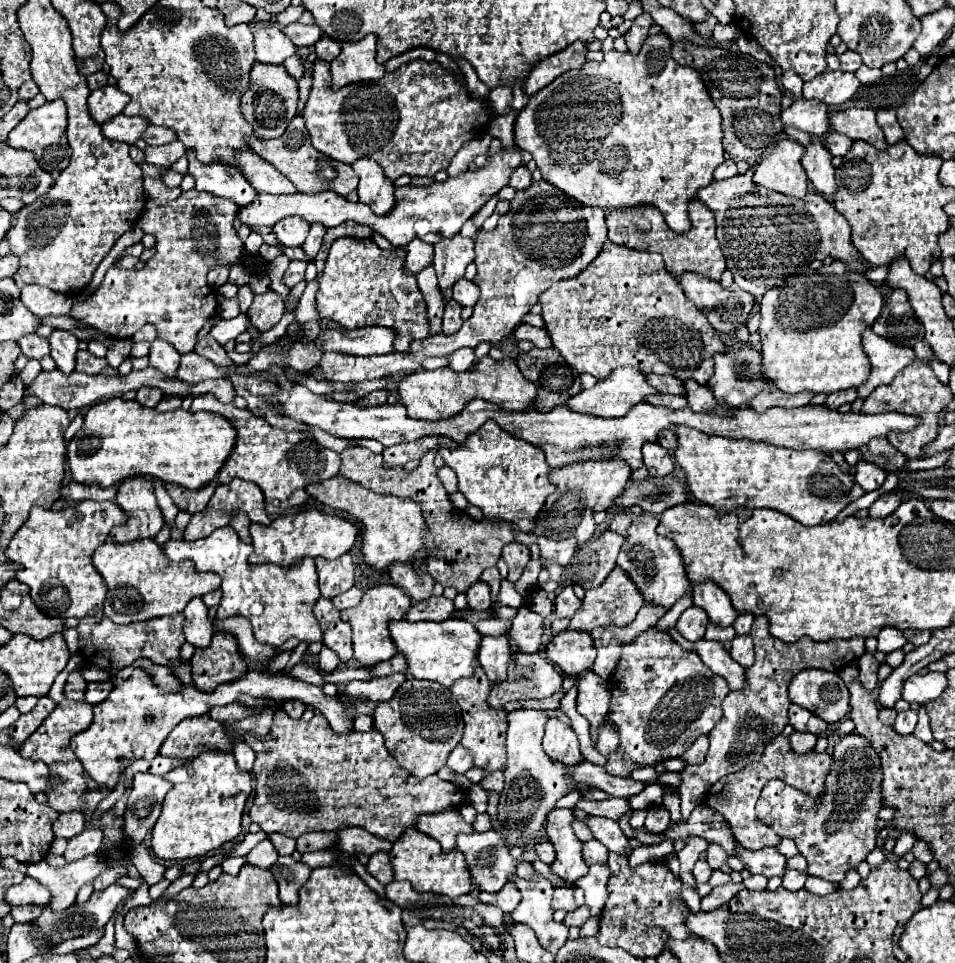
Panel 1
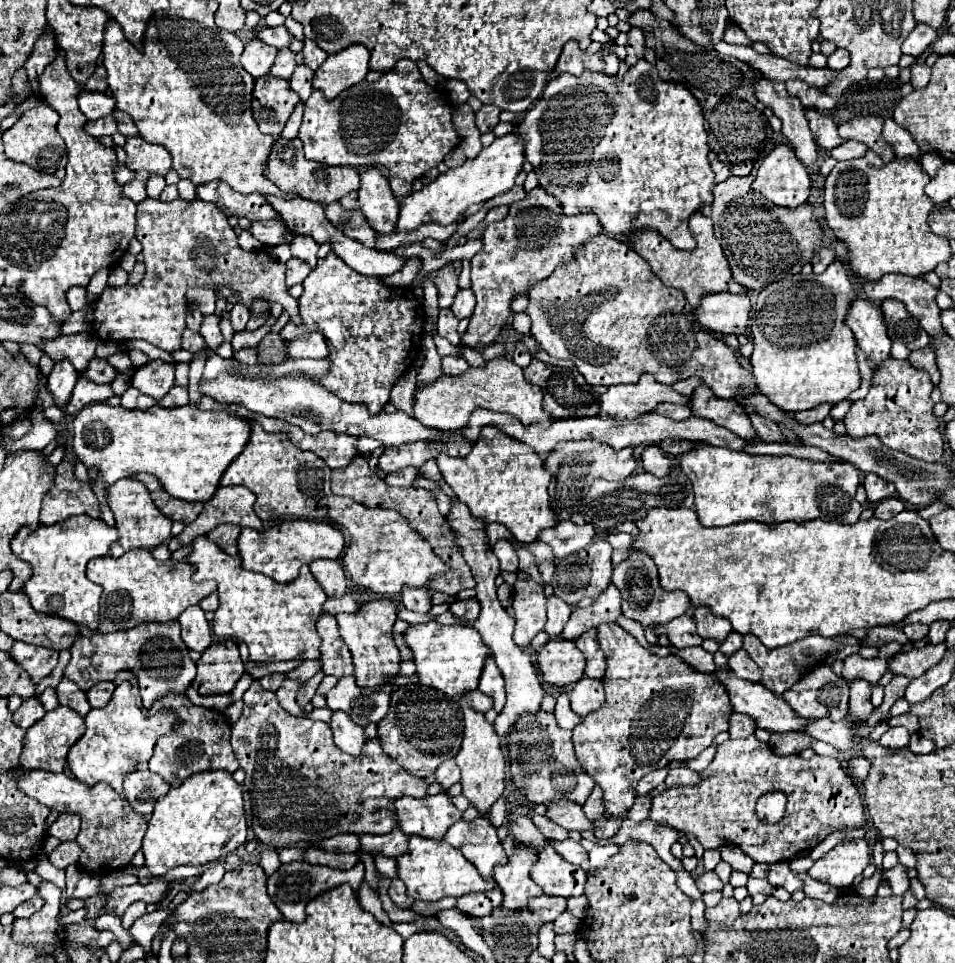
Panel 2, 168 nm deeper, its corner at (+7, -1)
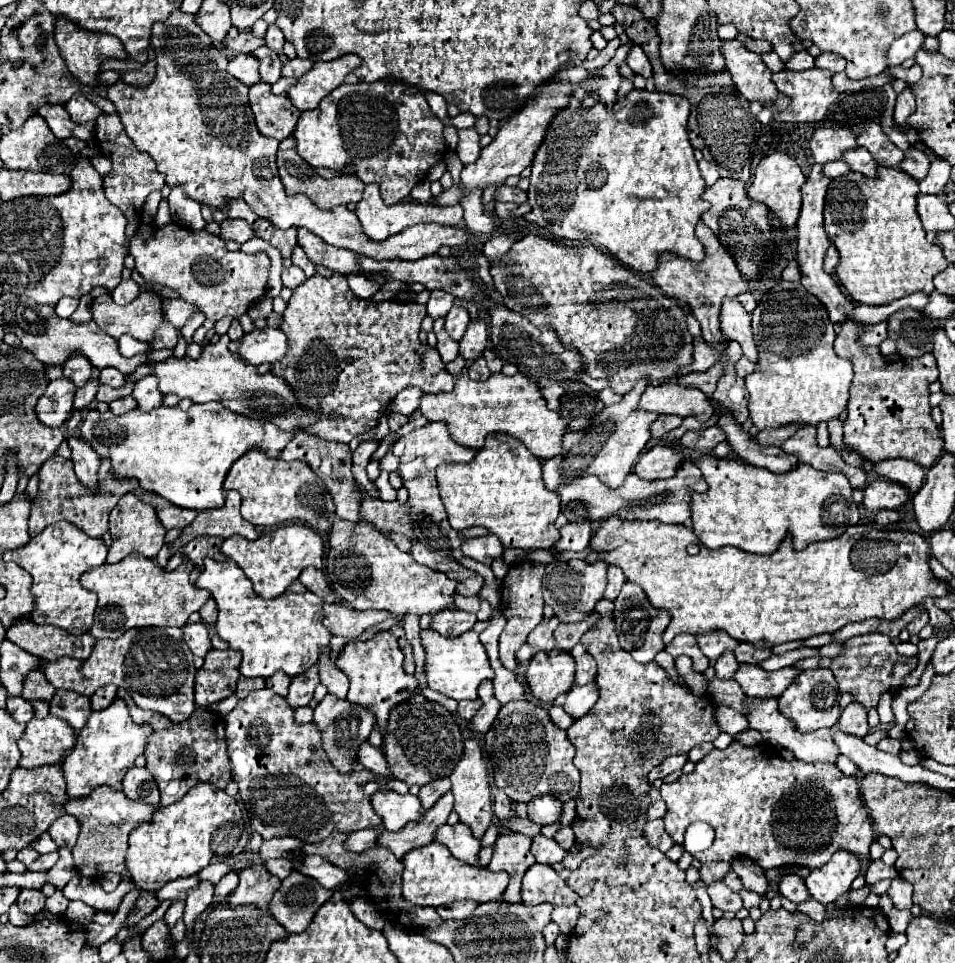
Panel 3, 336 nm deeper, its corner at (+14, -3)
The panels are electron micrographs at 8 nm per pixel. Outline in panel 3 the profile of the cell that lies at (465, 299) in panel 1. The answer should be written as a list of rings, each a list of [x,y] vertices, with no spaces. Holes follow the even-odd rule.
[[[454,305],[450,309],[450,313],[446,315],[446,331],[448,331],[448,335],[452,339],[460,341],[464,331],[466,331],[466,327],[468,327],[468,321],[470,321],[468,311],[464,307],[460,307],[460,305]]]

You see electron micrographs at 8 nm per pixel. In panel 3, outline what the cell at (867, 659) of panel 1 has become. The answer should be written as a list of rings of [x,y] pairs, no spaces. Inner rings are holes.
[[[854,701],[848,707],[844,707],[838,725],[840,725],[842,731],[856,735],[856,737],[864,737],[870,731],[868,721],[866,721],[866,709],[860,703],[854,703]]]

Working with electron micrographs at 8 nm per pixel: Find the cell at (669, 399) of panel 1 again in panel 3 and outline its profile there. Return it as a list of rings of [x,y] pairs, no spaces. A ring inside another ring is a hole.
[[[658,415],[658,419],[656,419],[656,421],[652,423],[652,427],[650,427],[652,437],[660,439],[664,433],[668,433],[668,431],[680,427],[682,421],[684,421],[684,419],[678,419],[676,415]]]

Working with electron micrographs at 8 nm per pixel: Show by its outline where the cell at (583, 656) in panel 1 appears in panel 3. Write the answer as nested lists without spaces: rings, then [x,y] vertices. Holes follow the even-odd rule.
[[[538,651],[526,671],[532,695],[542,703],[552,703],[574,685],[574,659],[568,651]]]

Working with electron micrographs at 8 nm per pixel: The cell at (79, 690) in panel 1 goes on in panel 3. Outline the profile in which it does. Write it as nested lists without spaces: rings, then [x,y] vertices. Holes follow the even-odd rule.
[[[58,689],[54,693],[54,699],[50,699],[50,715],[56,715],[68,721],[76,731],[80,731],[86,725],[86,719],[90,713],[92,713],[90,699],[74,691]]]

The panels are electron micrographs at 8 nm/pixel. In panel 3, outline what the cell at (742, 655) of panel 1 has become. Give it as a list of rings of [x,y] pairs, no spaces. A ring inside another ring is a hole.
[[[740,663],[738,671],[734,673],[734,679],[748,697],[764,699],[764,697],[780,697],[782,691],[786,691],[786,687],[796,679],[796,675],[800,675],[800,669],[794,665],[768,673],[758,665]]]

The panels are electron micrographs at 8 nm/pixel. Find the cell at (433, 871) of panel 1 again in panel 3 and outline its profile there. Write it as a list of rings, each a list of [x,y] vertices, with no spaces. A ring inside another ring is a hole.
[[[432,841],[426,847],[418,847],[414,851],[408,851],[408,855],[402,859],[404,873],[402,873],[402,895],[412,905],[430,905],[438,907],[442,903],[472,899],[478,903],[486,901],[498,901],[508,885],[506,873],[492,873],[484,867],[470,867],[458,859],[454,859],[446,845]]]

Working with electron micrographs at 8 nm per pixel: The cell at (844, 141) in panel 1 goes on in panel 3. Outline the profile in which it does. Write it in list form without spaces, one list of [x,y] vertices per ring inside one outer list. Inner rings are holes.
[[[854,147],[850,151],[846,151],[846,155],[842,155],[842,161],[852,169],[852,171],[860,171],[864,175],[874,177],[876,175],[876,167],[878,163],[874,161],[874,157],[862,149],[862,147]]]

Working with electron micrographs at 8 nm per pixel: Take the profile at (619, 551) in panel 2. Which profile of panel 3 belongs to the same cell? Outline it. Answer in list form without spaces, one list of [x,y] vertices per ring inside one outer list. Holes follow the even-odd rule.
[[[608,567],[608,585],[606,585],[606,593],[604,593],[604,599],[610,599],[614,601],[622,589],[622,583],[624,583],[624,575],[622,575],[622,569],[620,567]]]

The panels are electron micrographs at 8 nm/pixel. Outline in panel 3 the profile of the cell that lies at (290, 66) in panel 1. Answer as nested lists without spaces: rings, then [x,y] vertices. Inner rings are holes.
[[[260,47],[252,53],[260,61],[260,77],[264,83],[276,83],[282,77],[282,61],[276,51],[268,47]]]

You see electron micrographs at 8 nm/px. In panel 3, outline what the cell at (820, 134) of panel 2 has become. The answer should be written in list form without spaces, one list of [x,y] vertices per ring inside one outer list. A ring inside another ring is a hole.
[[[818,127],[812,133],[810,139],[810,151],[816,163],[826,163],[840,159],[844,149],[856,147],[856,135],[848,129],[830,129],[830,127]]]

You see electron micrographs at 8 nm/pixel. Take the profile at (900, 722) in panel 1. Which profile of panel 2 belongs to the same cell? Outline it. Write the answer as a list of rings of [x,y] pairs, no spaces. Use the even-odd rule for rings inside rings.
[[[891,727],[879,739],[879,745],[883,747],[905,747],[907,743],[909,743],[909,731],[905,727]]]

